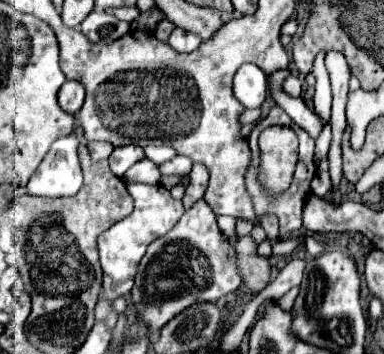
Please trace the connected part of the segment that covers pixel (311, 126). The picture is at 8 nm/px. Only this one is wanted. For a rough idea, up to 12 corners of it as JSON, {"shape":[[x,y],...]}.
{"shape":[[289,69],[269,75],[271,97],[313,139],[321,119],[301,97],[283,91]]}

